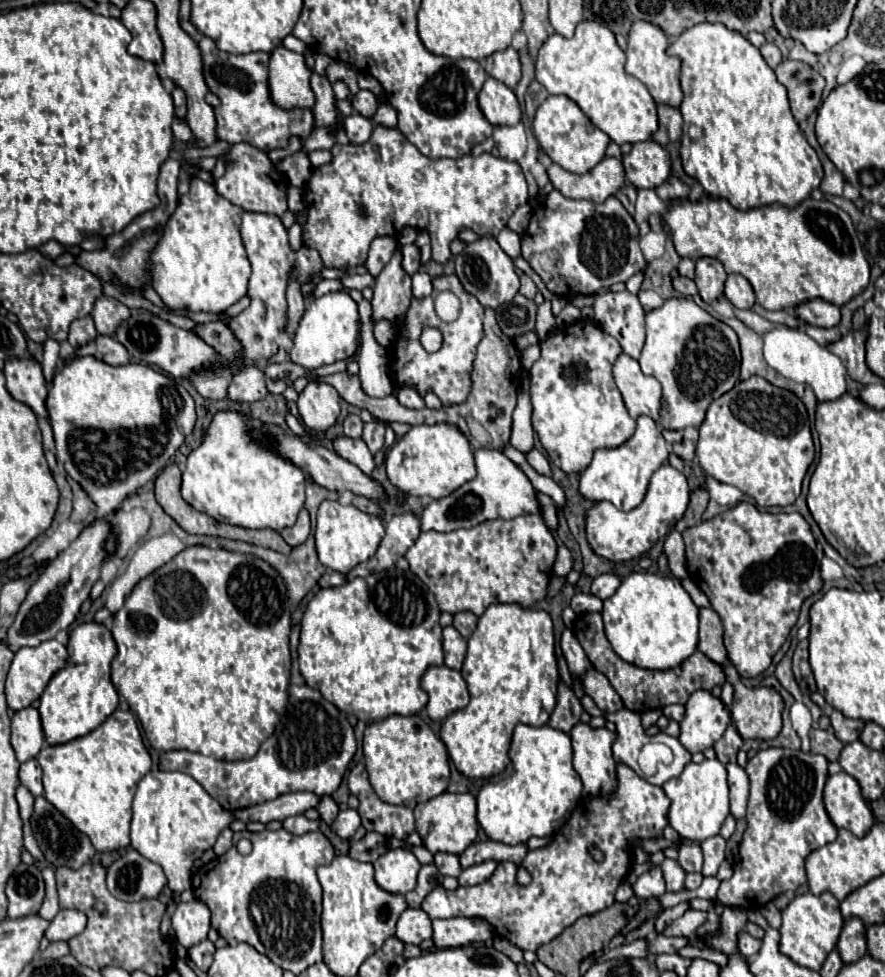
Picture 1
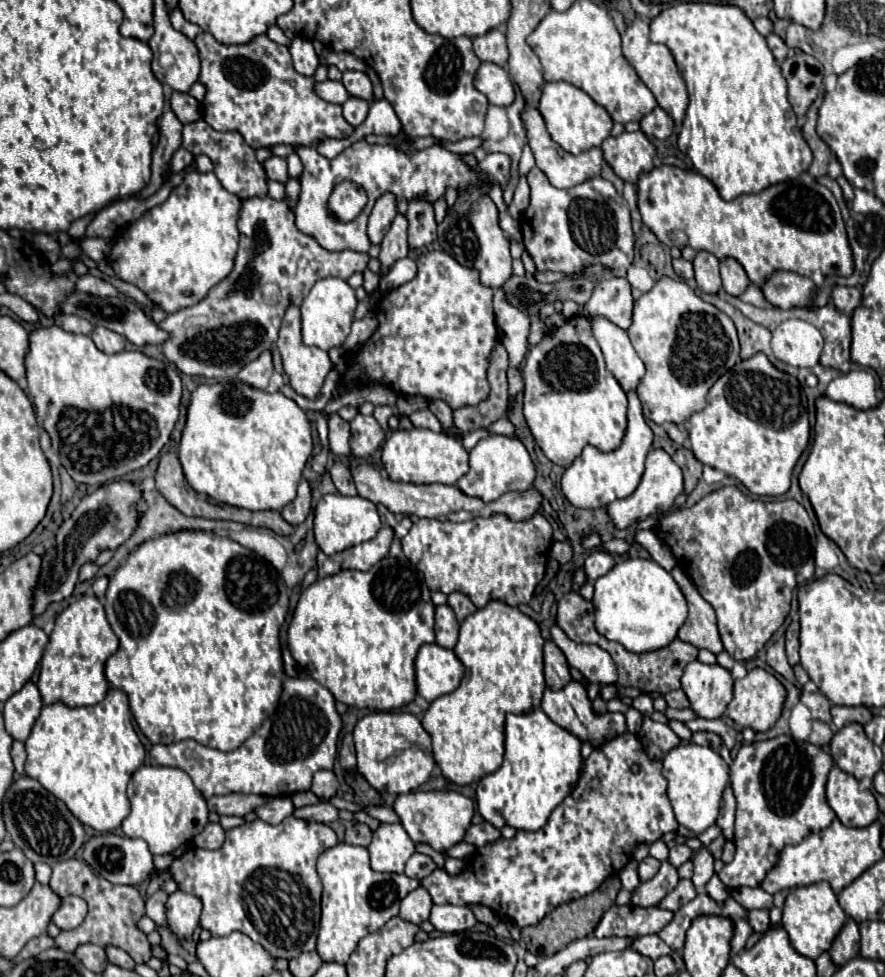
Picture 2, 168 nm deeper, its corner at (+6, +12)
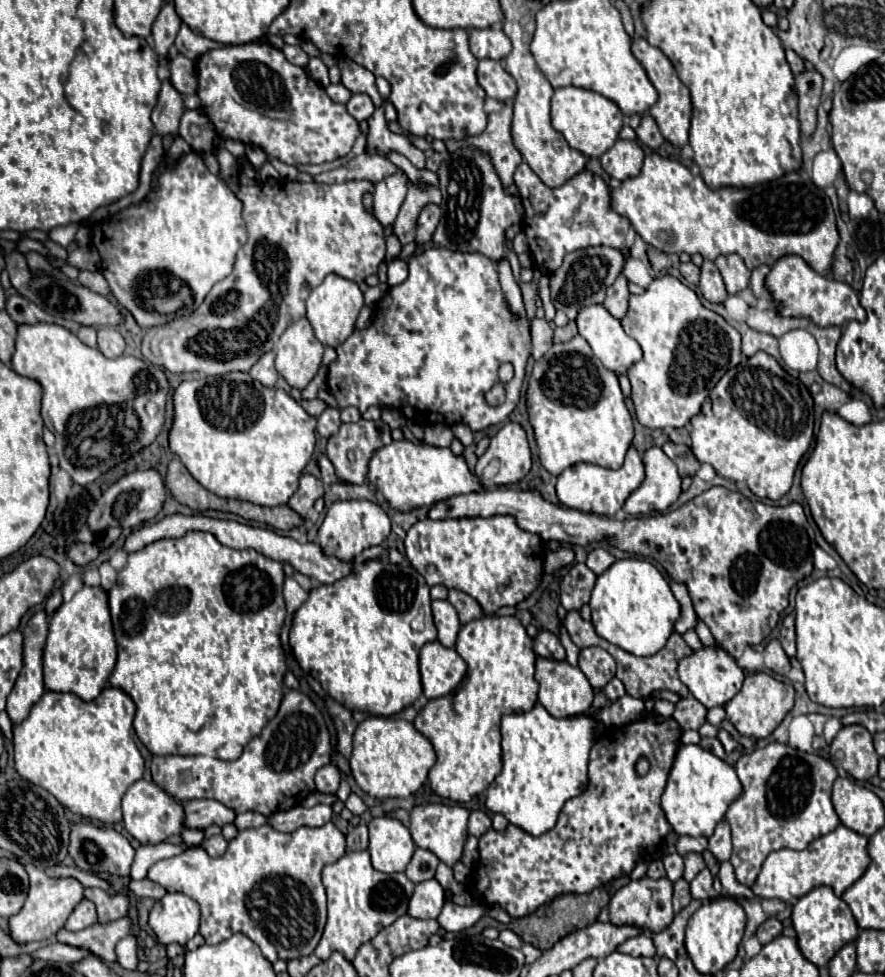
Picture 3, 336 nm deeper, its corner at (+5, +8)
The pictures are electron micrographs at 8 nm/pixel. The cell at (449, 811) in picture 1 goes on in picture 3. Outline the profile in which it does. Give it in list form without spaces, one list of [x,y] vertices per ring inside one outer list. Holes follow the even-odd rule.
[[[423,804],[411,810],[411,836],[419,848],[431,850],[441,862],[453,866],[459,862],[463,854],[463,846],[467,840],[467,820],[469,810],[459,804]]]

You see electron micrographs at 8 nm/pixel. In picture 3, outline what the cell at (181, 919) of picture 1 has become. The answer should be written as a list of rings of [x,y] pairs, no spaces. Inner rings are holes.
[[[165,894],[151,908],[149,926],[153,928],[153,932],[157,936],[157,942],[161,946],[167,946],[167,944],[173,944],[173,942],[185,946],[187,940],[191,940],[199,930],[199,906],[197,906],[195,900],[191,900],[185,894]]]

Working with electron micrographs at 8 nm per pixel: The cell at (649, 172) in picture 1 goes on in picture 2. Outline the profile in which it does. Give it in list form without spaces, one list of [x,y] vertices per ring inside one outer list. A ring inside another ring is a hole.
[[[642,130],[624,132],[616,138],[610,136],[602,142],[602,150],[606,162],[624,182],[636,184],[640,174],[646,174],[654,168],[656,148]]]

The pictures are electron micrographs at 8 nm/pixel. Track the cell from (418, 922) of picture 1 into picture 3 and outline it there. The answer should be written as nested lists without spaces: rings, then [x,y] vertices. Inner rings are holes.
[[[435,878],[419,882],[415,886],[413,898],[409,902],[409,914],[415,916],[415,918],[421,918],[421,920],[437,918],[445,900],[447,900],[445,890]]]

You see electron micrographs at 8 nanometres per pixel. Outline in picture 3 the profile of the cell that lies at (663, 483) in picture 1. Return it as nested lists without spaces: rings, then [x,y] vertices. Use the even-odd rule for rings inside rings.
[[[661,448],[645,450],[643,466],[645,480],[623,506],[631,516],[665,512],[681,494],[681,476],[677,466]]]

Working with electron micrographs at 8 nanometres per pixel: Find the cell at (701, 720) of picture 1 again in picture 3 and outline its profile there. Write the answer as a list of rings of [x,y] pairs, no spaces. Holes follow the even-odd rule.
[[[703,646],[701,650],[693,650],[691,656],[685,656],[679,660],[677,666],[679,680],[689,688],[689,692],[707,708],[713,706],[725,706],[741,688],[745,672],[737,666],[737,662],[725,652],[721,646]]]

